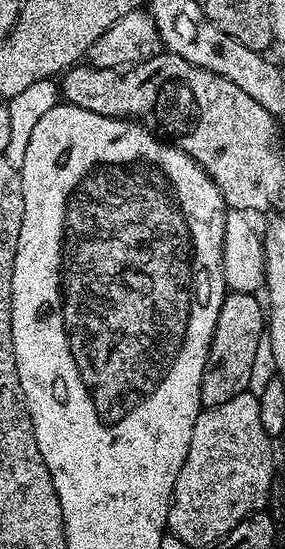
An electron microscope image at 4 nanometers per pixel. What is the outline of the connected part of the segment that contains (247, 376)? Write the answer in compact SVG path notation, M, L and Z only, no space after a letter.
M230 292L224 306L220 306L220 318L216 318L216 330L210 343L210 353L204 366L202 379L202 407L215 408L238 392L251 387L254 363L258 360L258 347L263 347L264 333L268 328L268 316L264 304L253 292Z

